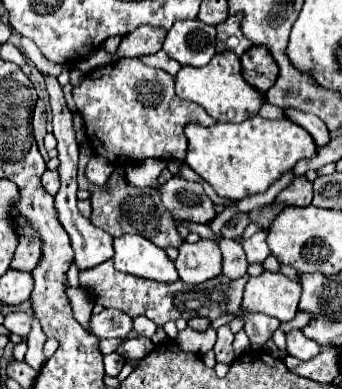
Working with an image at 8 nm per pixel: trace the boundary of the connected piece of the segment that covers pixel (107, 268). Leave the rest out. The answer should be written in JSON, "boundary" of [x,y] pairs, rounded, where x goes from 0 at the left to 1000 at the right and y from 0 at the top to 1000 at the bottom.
{"boundary":[[[325,666],[260,692],[260,697],[231,697],[231,733],[260,748],[272,758],[272,769],[284,779],[295,779],[301,789],[336,789],[354,794],[365,805],[377,805],[383,815],[401,810],[430,810],[442,825],[482,835],[488,825],[518,825],[518,820],[558,820],[558,815],[605,815],[605,820],[640,820],[652,810],[687,810],[705,815],[716,825],[716,856],[734,871],[734,882],[746,887],[775,887],[775,877],[804,856],[804,846],[816,841],[816,825],[781,810],[734,810],[728,799],[705,794],[705,774],[711,774],[711,738],[722,728],[728,707],[711,707],[699,717],[670,717],[658,707],[640,707],[629,717],[594,722],[582,733],[547,733],[535,722],[512,722],[512,728],[459,728],[442,717],[412,717],[395,707],[371,707],[354,697],[336,697]]]}

